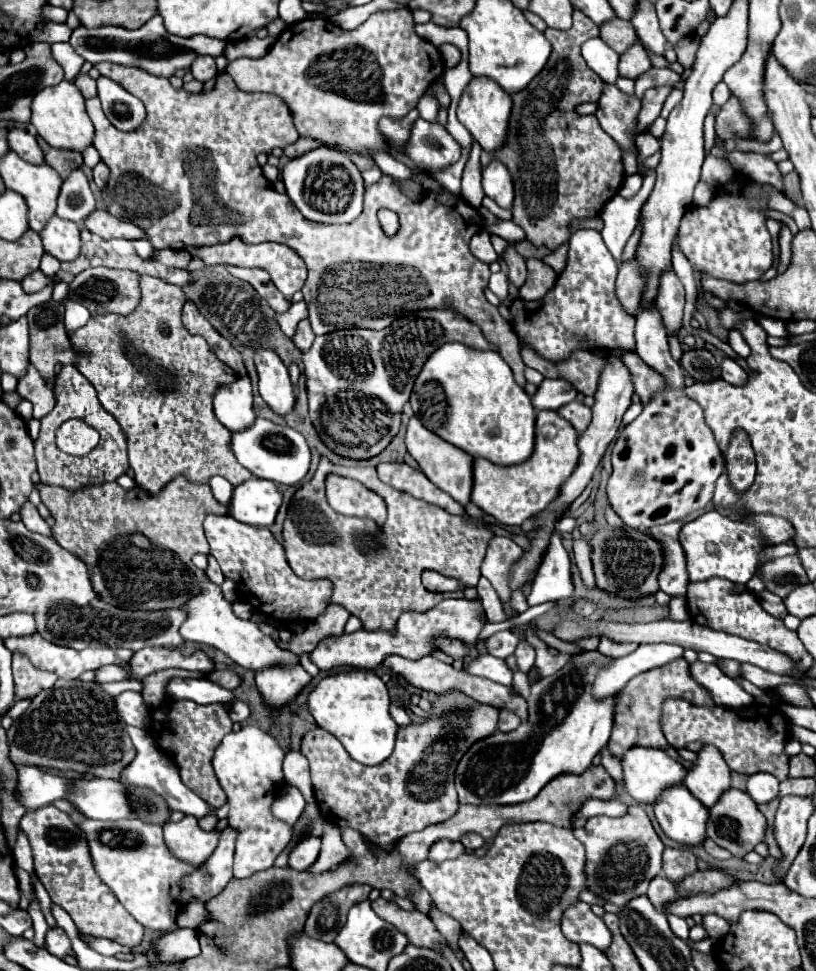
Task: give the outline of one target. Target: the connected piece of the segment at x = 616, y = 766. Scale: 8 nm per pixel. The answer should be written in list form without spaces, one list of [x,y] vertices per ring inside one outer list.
[[[606,747],[602,749],[602,753],[600,753],[600,765],[608,771],[608,775],[616,781],[616,783],[622,783],[622,767],[620,767],[620,761],[618,761],[618,757],[614,757]]]

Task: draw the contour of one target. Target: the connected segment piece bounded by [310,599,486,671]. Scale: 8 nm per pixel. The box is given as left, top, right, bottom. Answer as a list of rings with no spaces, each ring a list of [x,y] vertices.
[[[444,599],[442,603],[434,605],[432,609],[424,613],[402,613],[394,631],[354,631],[350,635],[340,635],[340,637],[324,637],[318,647],[310,653],[312,663],[318,665],[320,671],[330,671],[336,667],[354,667],[354,669],[374,669],[378,667],[386,657],[390,655],[400,655],[404,659],[422,659],[426,655],[432,655],[438,649],[436,639],[458,639],[468,647],[474,647],[476,637],[480,629],[484,627],[482,619],[482,603],[480,599],[476,601],[454,601],[454,599]]]

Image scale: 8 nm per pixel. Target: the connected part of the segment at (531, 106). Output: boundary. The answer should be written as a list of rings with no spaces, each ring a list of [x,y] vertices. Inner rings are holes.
[[[574,11],[572,19],[574,23],[568,31],[544,31],[544,37],[552,43],[552,55],[546,67],[536,75],[536,79],[524,91],[512,95],[512,115],[506,139],[502,147],[492,153],[508,167],[514,181],[516,195],[512,207],[512,221],[526,231],[530,243],[534,243],[536,247],[548,247],[552,251],[570,239],[568,223],[572,219],[588,219],[600,215],[604,203],[616,195],[624,179],[618,143],[614,143],[614,139],[610,139],[610,135],[606,135],[602,127],[598,127],[598,119],[594,115],[582,117],[574,111],[574,107],[584,101],[598,101],[604,81],[586,65],[580,55],[580,45],[590,37],[598,37],[598,25],[590,23],[590,19],[586,19],[586,15],[582,15],[580,11]]]

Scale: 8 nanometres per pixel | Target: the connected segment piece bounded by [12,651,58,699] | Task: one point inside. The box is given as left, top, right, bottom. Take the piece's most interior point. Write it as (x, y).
(30, 680)

